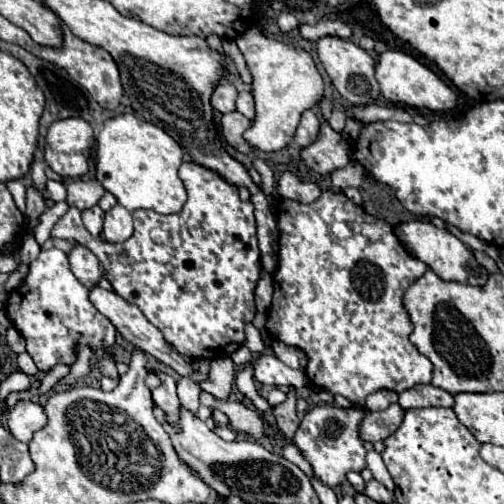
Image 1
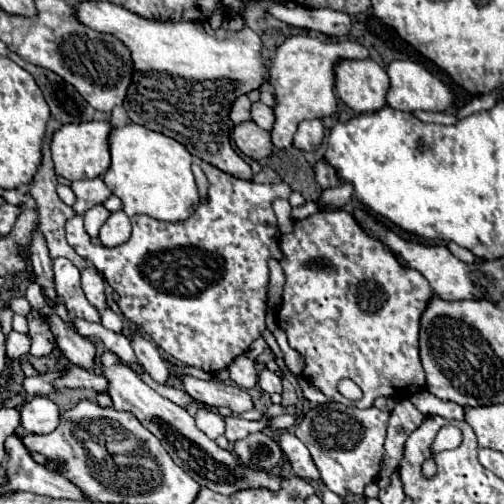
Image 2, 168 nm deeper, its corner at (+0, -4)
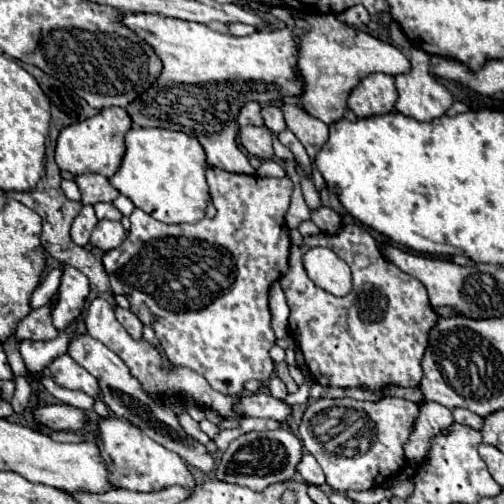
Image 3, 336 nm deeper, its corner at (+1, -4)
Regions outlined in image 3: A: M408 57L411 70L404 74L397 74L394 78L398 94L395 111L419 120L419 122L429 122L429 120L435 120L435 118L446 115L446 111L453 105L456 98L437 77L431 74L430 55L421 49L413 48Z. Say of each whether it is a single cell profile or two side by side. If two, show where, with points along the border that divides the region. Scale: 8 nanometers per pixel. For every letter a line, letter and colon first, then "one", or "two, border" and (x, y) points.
A: one

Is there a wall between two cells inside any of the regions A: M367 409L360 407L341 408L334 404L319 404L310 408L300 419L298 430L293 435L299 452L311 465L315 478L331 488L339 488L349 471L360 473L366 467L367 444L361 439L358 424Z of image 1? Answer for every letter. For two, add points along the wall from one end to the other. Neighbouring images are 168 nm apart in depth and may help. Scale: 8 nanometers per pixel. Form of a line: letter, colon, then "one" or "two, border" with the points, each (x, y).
A: one

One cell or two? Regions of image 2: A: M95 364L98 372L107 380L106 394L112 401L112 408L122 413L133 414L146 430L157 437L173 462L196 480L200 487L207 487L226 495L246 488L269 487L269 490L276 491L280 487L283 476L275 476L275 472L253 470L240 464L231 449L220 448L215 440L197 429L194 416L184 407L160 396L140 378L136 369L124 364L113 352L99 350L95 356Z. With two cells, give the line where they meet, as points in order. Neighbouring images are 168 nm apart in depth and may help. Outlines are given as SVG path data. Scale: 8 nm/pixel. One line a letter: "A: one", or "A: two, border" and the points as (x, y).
A: one

